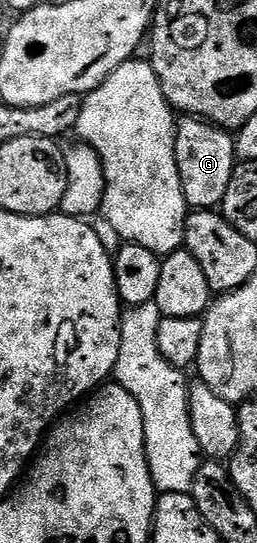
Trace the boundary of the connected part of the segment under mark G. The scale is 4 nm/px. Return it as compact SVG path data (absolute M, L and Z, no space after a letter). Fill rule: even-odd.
M182 117L177 123L176 164L179 166L181 193L193 210L220 207L237 165L234 137L226 130L197 117Z

